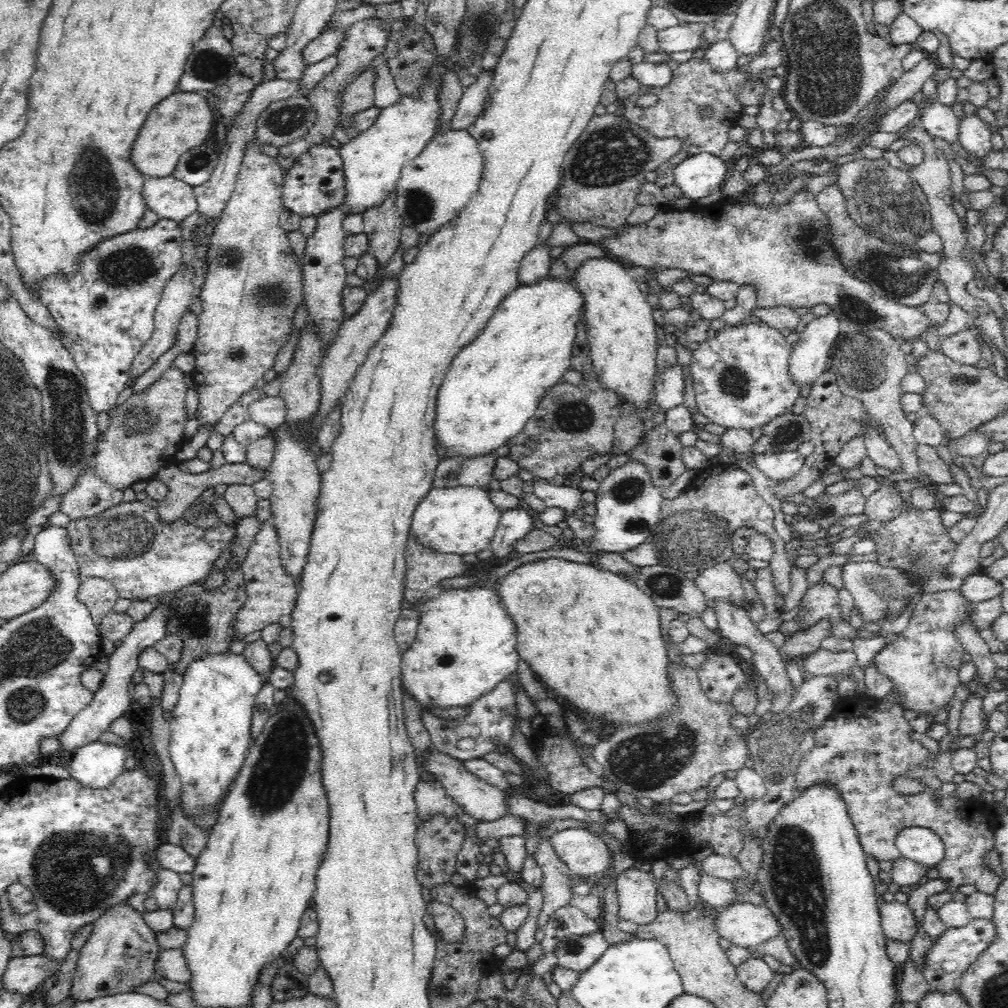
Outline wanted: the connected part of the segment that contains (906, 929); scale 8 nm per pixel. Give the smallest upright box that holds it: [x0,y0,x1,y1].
[879,900,916,944]

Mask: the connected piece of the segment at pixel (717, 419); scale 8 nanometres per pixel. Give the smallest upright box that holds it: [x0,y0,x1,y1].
[688,323,800,431]

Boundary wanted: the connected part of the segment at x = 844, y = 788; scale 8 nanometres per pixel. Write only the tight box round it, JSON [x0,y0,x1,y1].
[793,690,1001,895]

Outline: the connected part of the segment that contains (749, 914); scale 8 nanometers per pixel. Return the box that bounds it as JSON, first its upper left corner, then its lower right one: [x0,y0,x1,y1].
[715,902,782,951]

